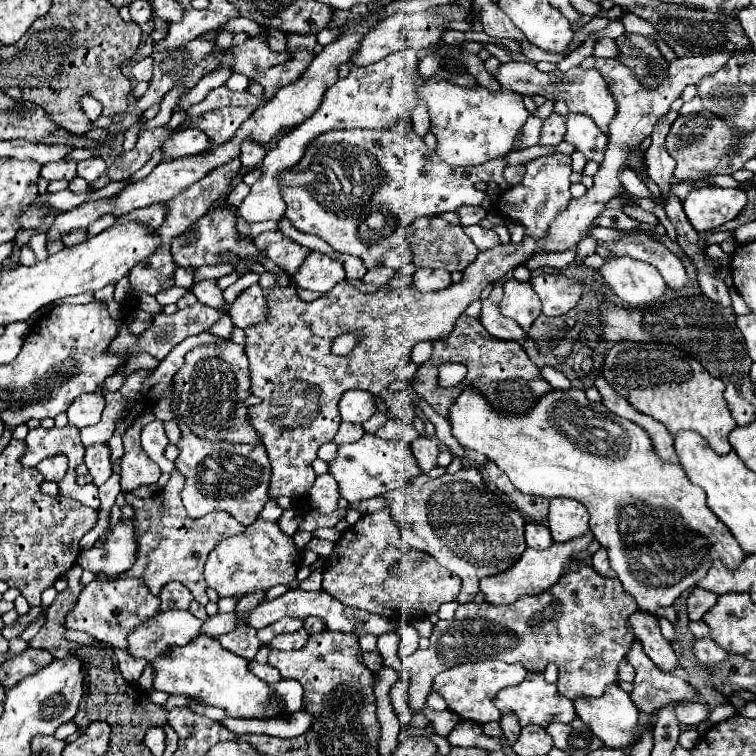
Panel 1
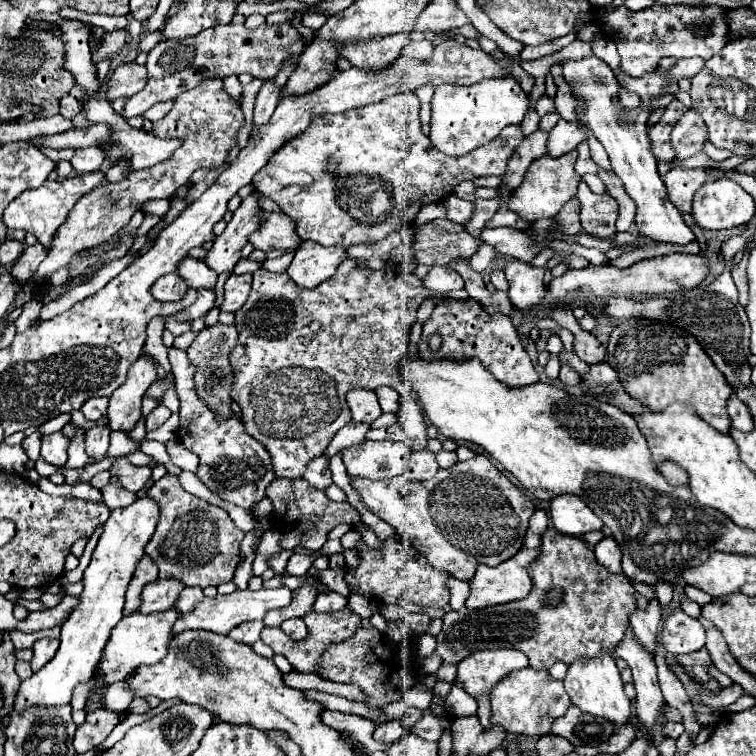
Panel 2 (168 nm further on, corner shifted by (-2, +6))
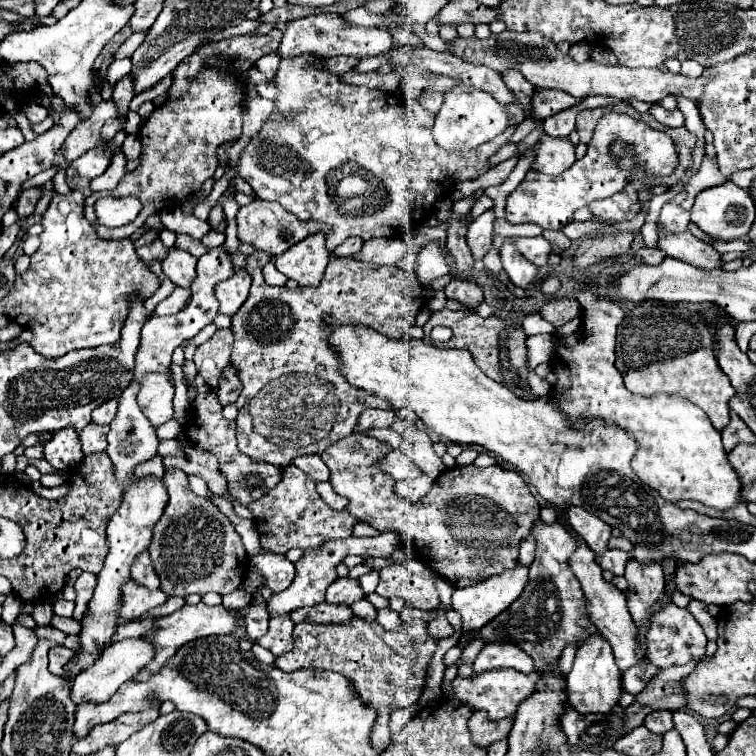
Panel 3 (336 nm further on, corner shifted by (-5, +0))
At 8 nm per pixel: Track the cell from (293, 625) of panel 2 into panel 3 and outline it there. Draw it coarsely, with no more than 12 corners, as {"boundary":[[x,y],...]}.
{"boundary":[[422,619],[294,625],[276,667],[336,671],[378,709],[414,705],[436,641]]}

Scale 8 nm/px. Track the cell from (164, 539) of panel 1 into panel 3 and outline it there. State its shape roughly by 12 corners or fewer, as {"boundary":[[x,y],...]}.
{"boundary":[[166,469],[148,547],[168,597],[224,597],[248,567],[212,501]]}

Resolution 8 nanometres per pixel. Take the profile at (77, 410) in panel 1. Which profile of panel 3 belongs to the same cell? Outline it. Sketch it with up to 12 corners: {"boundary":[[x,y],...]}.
{"boundary":[[110,399],[94,409],[92,421],[110,425],[116,417],[118,399]]}

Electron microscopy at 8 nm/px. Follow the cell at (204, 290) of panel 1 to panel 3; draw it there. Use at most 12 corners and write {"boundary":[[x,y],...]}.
{"boundary":[[180,247],[168,249],[164,275],[178,287],[196,277],[196,257]]}

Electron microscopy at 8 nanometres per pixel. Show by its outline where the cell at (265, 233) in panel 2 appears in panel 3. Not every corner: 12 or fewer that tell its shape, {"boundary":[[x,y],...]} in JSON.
{"boundary":[[274,201],[240,207],[242,243],[282,255],[328,225],[298,221]]}

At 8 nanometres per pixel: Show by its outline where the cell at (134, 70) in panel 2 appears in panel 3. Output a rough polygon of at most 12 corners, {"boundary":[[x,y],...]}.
{"boundary":[[112,101],[94,107],[66,139],[70,163],[122,129]]}

